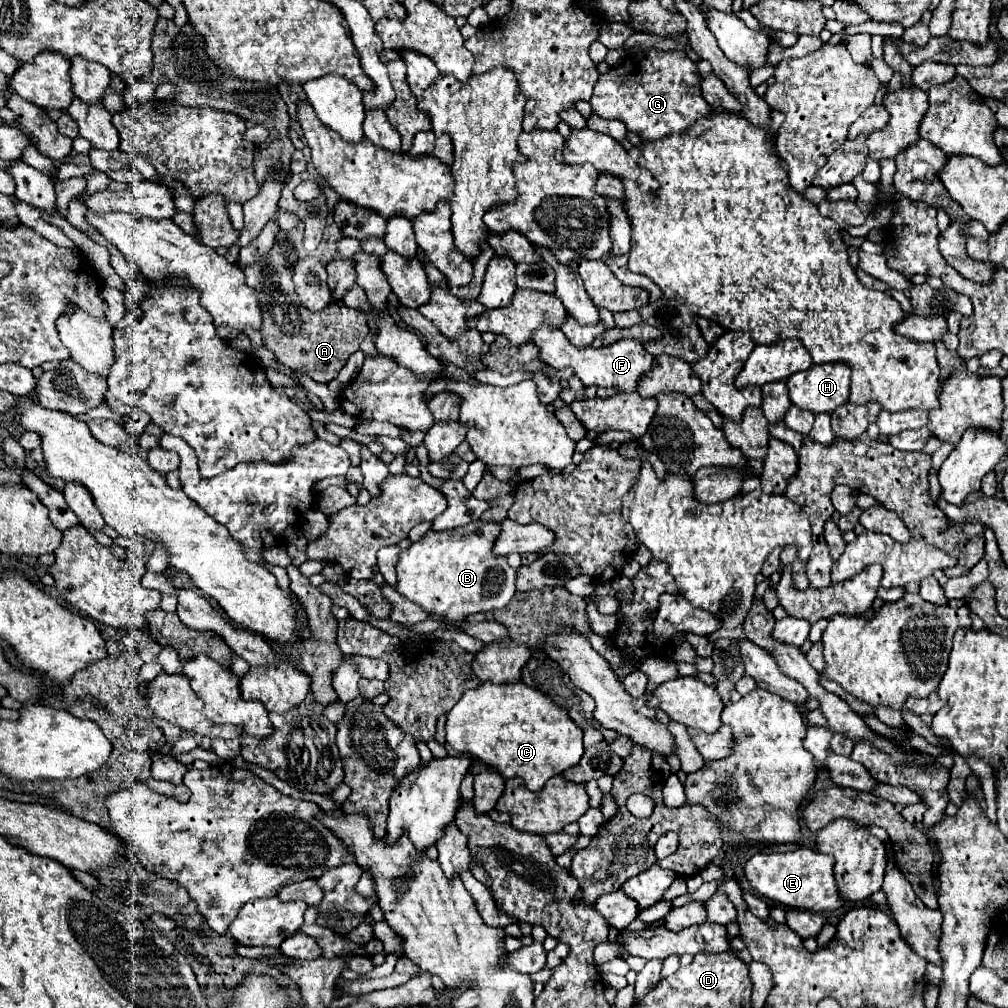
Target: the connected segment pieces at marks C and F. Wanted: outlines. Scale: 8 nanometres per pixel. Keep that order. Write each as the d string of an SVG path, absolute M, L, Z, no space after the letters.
M522 681L516 685L482 683L478 689L464 693L448 713L446 743L454 751L470 753L496 769L502 779L524 779L530 791L540 791L550 777L574 767L584 753L582 731L568 713Z
M542 325L532 341L540 347L540 357L544 363L548 363L554 369L566 369L570 367L574 371L574 375L578 375L578 379L584 383L584 387L612 387L620 393L634 393L638 387L638 381L642 379L642 375L646 375L652 365L654 365L654 357L642 347L640 341L632 341L632 339L624 339L624 341L616 341L608 347L576 347L570 345L570 341L564 337L564 333L560 329L550 329L548 325Z

